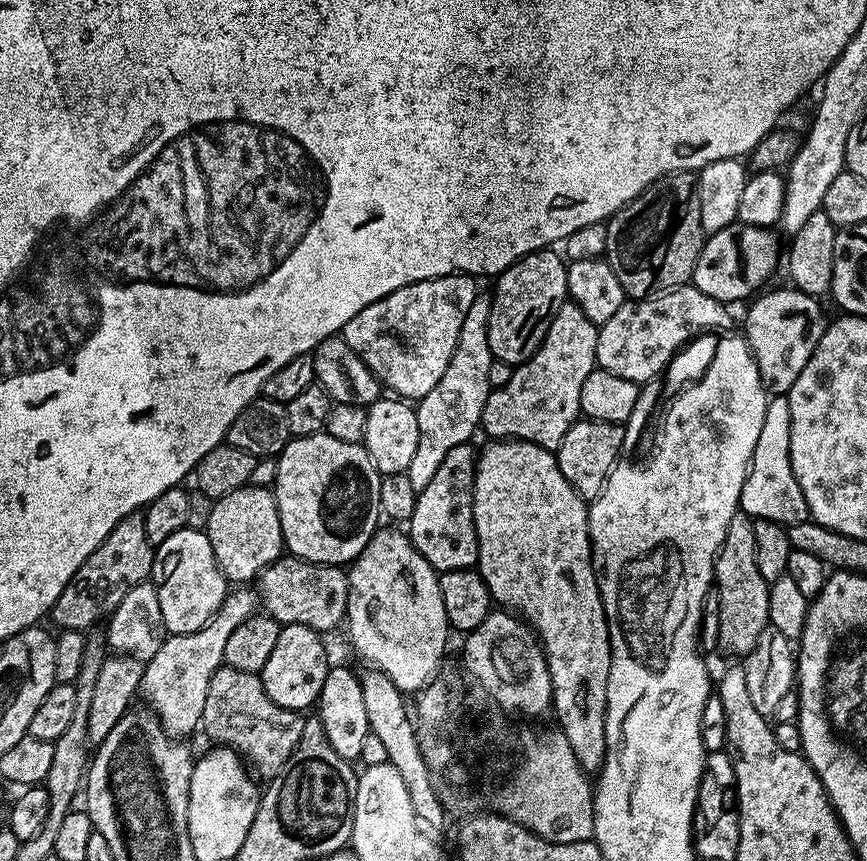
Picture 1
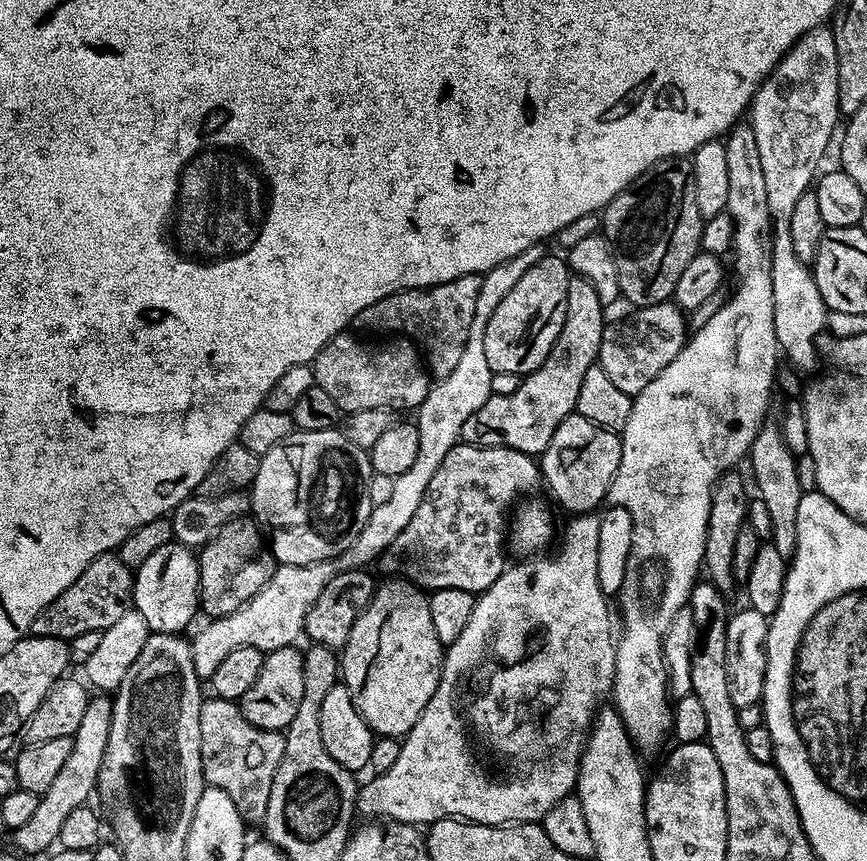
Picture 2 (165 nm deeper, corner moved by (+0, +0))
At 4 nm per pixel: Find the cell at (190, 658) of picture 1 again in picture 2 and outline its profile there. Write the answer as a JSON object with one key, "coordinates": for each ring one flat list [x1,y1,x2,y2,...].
{"coordinates":[[535,244,522,250,522,254,494,266,490,271,480,276,478,303,474,306,474,322,470,322,470,334,466,338,466,350,462,350,462,359,458,361,458,366,454,366,454,371,449,376,436,380,429,387,426,398,420,403,420,407,415,413,415,416,417,415,414,417,414,423,418,430,418,454,415,456,410,470,406,470,406,474,395,477,394,491,390,494,388,501,373,507,366,526,362,526,362,534,358,534,358,538,354,538,352,545,336,559,323,560,313,564,280,564,274,570,270,582,266,582,266,586,262,586,262,590,258,590,258,594,254,594,254,598,250,598,250,602,246,602,241,608,234,610,234,614,209,619,208,625,190,640,194,670,201,678,211,678,214,670,218,670,222,658,226,658,226,654,230,654,230,650,238,650,238,646,254,646,266,654,279,648,293,647,297,643,296,639,301,639,306,614,310,610,310,606,314,606,318,594,322,594,322,590,328,585,330,578,334,578,338,573,349,568,363,569,368,566,371,560,379,561,387,548,394,542,394,538,398,538,398,534,402,534,402,530,406,530,406,526,410,526,410,518,414,518,418,506,422,506,422,498,430,486,430,478,434,478,434,474,438,474,438,466,442,466,442,458,446,458,446,454,450,454,452,447,460,440,460,431,462,426,466,426,466,418,470,418,470,414,474,414,474,410,478,410,478,406,482,406,482,402,486,402,492,395,493,370,490,362,486,362,486,346,484,345,486,322,490,322,490,318,494,314,494,310,498,310,502,298,506,298,506,294,510,294,510,290,514,290,516,283,522,279,522,274,526,274,526,270,530,270,530,266,534,266,534,262,541,260,545,254,545,245]]}

